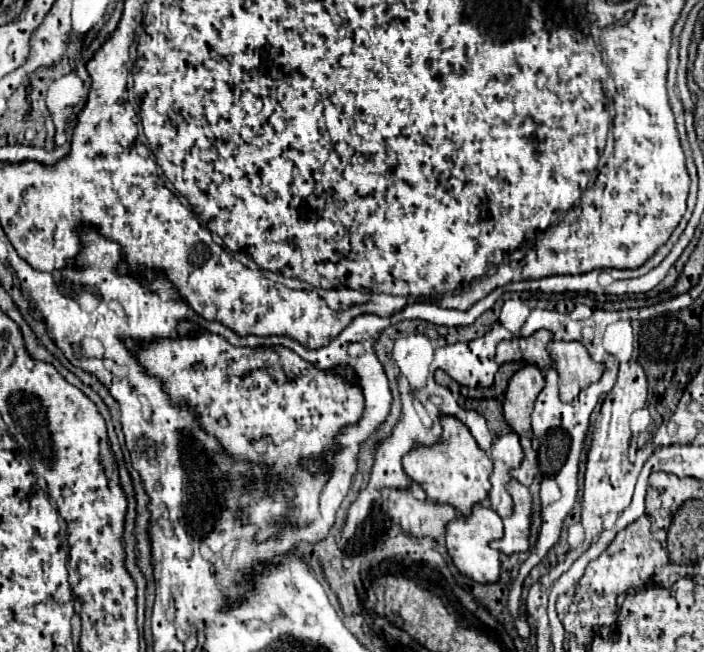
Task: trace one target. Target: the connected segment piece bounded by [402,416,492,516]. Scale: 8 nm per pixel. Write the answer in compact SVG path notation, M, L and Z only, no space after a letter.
M442 416L442 440L434 446L420 446L404 456L404 472L420 484L430 500L436 504L452 504L462 516L468 516L476 504L480 504L490 492L492 460L478 448L470 430L452 416Z

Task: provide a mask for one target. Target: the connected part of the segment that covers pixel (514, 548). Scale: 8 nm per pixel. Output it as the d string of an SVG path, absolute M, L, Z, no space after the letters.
M514 478L508 482L508 494L514 500L514 512L512 516L504 518L504 536L500 540L494 540L492 548L510 556L514 552L528 550L532 496L530 496L530 490Z

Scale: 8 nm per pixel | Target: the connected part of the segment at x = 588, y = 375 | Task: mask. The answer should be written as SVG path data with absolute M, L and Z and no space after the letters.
M552 340L547 346L556 370L560 374L560 400L572 402L580 390L588 388L600 380L606 370L604 364L598 364L590 358L588 350L580 342L556 342Z

